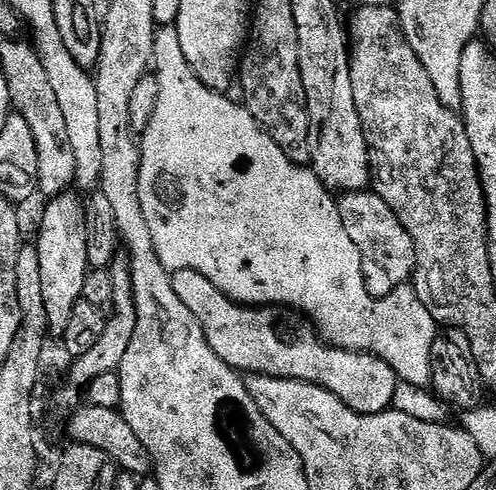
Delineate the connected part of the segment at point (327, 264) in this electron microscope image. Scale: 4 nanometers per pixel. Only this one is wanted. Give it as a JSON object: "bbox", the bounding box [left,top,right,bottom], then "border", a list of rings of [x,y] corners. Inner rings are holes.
{"bbox":[139,25,437,388],"border":[[[174,25],[160,30],[155,37],[155,54],[153,56],[153,71],[159,80],[159,96],[157,97],[156,109],[152,120],[141,134],[139,143],[139,200],[141,201],[141,213],[145,213],[145,221],[149,221],[149,233],[153,233],[153,245],[157,249],[157,257],[161,265],[169,272],[196,271],[201,273],[225,297],[229,297],[234,303],[241,303],[245,307],[285,307],[298,313],[304,320],[310,321],[315,330],[332,347],[340,347],[346,351],[364,351],[370,355],[381,357],[389,369],[398,379],[409,385],[423,388],[431,387],[431,354],[433,353],[433,341],[437,334],[435,319],[421,305],[414,286],[399,285],[388,293],[384,299],[374,299],[367,292],[367,283],[363,280],[365,264],[357,245],[345,233],[345,225],[341,225],[341,213],[336,196],[328,191],[325,184],[316,177],[310,166],[294,163],[286,153],[269,137],[269,133],[248,113],[242,102],[235,103],[226,94],[209,89],[193,73],[193,69],[185,61],[181,53],[181,41],[177,37],[177,29]]]}

